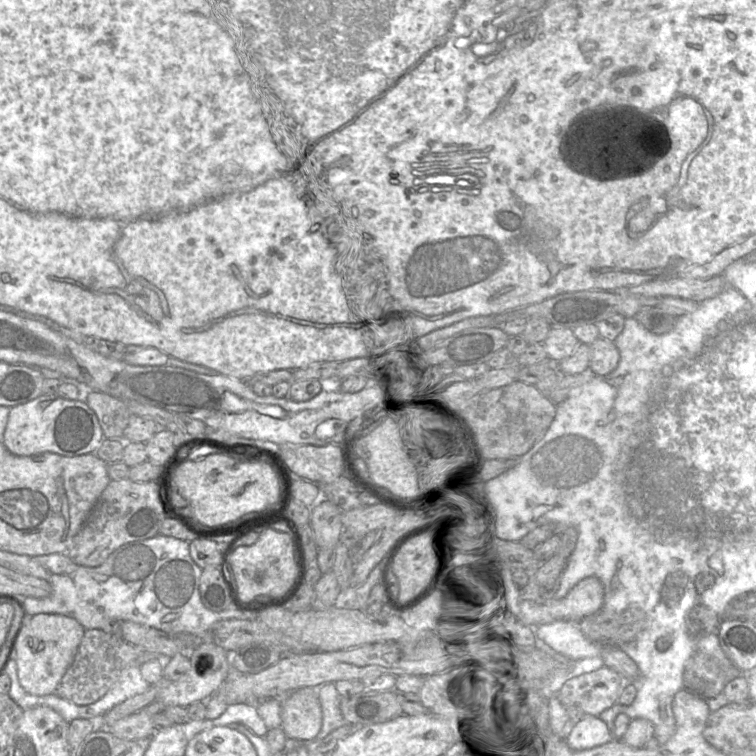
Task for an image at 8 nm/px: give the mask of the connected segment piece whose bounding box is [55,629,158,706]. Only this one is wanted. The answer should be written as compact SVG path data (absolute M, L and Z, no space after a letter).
M86 629L74 660L63 676L55 694L78 706L93 704L113 687L125 669L141 667L155 657L158 655L129 644L118 634L107 633L101 629Z

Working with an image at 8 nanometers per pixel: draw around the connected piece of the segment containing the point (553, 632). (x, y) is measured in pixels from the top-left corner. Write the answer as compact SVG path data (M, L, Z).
M559 620L538 626L538 638L569 660L601 657L602 644L588 640L579 620Z

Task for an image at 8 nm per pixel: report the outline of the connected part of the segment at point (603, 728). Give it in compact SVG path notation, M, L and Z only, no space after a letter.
M598 716L582 717L568 737L568 745L574 750L591 749L613 740L607 724Z

